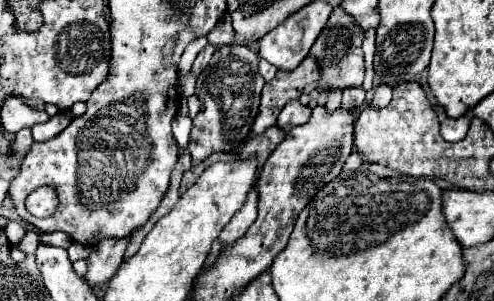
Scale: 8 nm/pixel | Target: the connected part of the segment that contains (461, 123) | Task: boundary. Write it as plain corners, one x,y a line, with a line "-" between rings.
464,116
459,119
448,118
440,124
441,136
449,143
460,141
466,136
470,122

